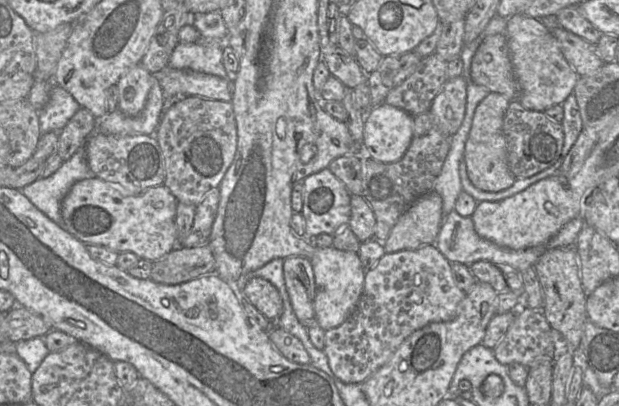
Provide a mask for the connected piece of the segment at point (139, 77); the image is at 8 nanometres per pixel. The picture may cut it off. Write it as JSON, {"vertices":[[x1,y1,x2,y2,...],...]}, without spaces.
{"vertices":[[141,65,125,73,118,81,118,109,127,116,138,116,144,109,152,86,152,75]]}

